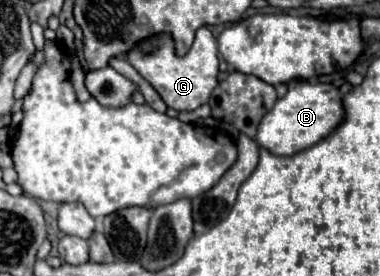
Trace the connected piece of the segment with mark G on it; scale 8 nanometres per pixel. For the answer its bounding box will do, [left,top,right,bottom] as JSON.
[126,26,218,112]

